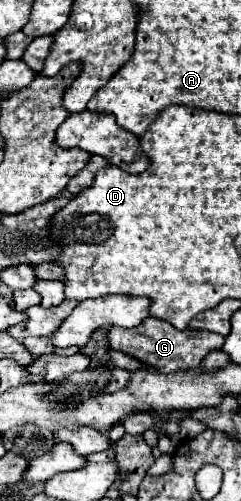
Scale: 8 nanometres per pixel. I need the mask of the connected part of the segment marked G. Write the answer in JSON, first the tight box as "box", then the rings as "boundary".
{"box":[108,317,224,373],"boundary":[[[148,317],[144,325],[138,325],[136,329],[120,329],[116,325],[108,327],[108,343],[110,349],[122,351],[146,365],[152,365],[160,373],[176,373],[176,371],[188,371],[200,367],[200,361],[210,353],[212,349],[220,349],[224,345],[224,337],[212,331],[192,331],[192,329],[176,329],[174,325],[168,325],[160,321],[158,317]]]}

